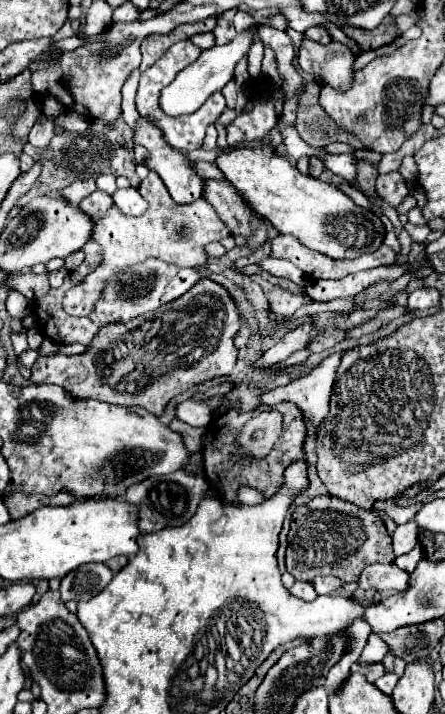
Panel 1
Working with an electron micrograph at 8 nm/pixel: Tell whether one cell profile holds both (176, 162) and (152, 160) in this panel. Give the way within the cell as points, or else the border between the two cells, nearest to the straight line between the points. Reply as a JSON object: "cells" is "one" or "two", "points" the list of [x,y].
{"cells":"one","points":[[164,164]]}

